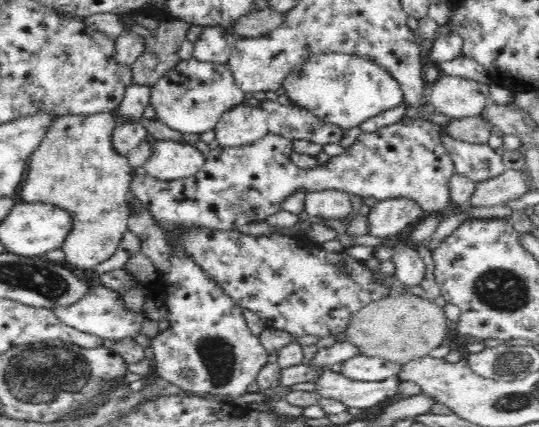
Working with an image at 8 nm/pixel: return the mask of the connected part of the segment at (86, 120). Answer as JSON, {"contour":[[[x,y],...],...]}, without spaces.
{"contour":[[[132,84],[125,92],[124,100],[117,109],[112,112],[100,112],[91,115],[66,115],[53,121],[39,147],[30,156],[28,162],[28,174],[26,182],[22,184],[19,192],[19,202],[26,204],[50,204],[62,207],[72,215],[72,230],[70,230],[61,248],[66,254],[66,261],[78,268],[94,268],[100,262],[112,258],[118,248],[118,244],[124,233],[129,230],[127,220],[129,218],[129,194],[131,190],[131,170],[129,160],[114,151],[112,136],[117,128],[117,118],[130,117],[140,119],[144,117],[146,106],[150,106],[152,88],[146,85]]]}

